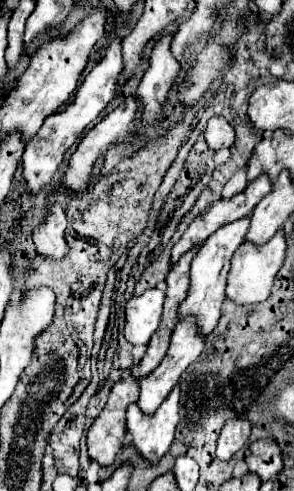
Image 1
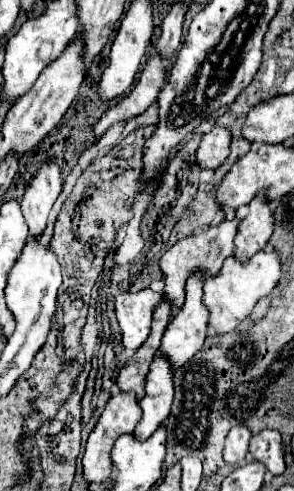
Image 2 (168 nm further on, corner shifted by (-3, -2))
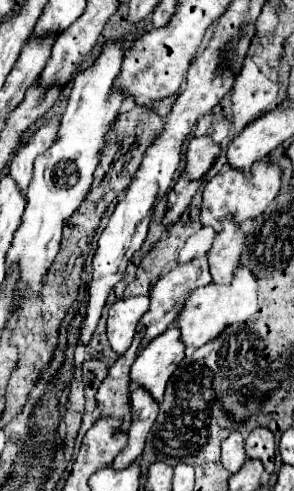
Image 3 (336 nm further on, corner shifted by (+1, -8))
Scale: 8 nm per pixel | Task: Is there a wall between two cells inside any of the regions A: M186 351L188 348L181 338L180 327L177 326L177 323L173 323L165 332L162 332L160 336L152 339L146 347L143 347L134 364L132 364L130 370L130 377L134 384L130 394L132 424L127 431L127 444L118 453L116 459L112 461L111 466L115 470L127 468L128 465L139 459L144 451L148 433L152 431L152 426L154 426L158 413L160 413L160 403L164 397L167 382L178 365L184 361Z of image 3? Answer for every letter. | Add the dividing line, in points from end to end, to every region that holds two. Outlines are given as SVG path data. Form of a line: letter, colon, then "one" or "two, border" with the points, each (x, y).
A: two, border (134, 386), (137, 384), (141, 385), (159, 403)

